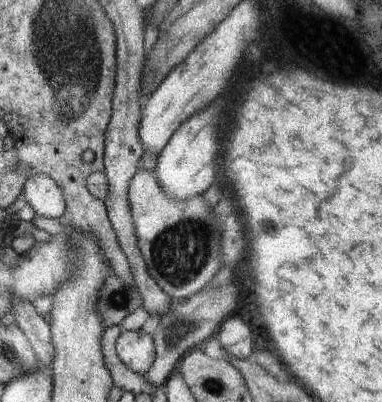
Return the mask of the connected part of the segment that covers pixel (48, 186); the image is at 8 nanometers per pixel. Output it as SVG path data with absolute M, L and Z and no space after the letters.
M46 174L28 177L22 198L34 209L37 217L59 219L65 213L65 201L58 184Z

